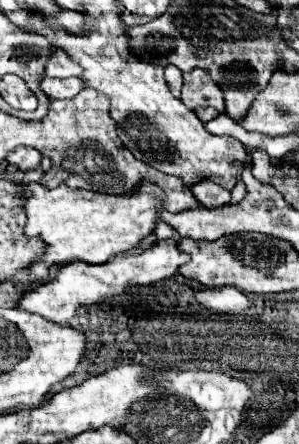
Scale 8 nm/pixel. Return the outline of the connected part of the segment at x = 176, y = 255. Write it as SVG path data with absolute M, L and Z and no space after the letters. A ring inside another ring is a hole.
M164 239L156 241L148 251L140 255L113 257L102 265L86 265L84 261L74 261L70 265L60 267L58 277L54 281L38 285L36 289L28 289L24 297L18 301L18 307L30 313L38 313L44 319L50 319L58 325L66 325L80 307L98 305L108 297L124 293L128 287L150 285L166 277L178 275L178 269L186 263L186 259L186 253L178 251L178 239Z

